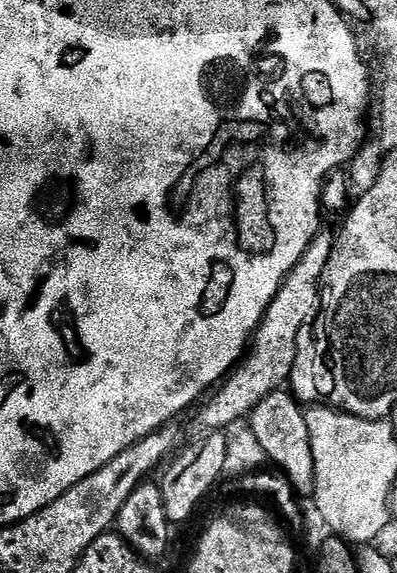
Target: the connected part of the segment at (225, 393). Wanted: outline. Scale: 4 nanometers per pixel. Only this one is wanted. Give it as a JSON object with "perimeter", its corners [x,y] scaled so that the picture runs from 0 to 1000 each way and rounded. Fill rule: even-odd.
{"perimeter":[[[821,403],[804,405],[791,422],[766,438],[756,459],[746,459],[738,473],[710,490],[710,499],[670,539],[660,565],[650,569],[635,590],[635,607],[617,618],[607,635],[577,653],[567,670],[506,709],[511,714],[499,735],[521,742],[521,750],[569,752],[577,742],[594,740],[607,728],[610,733],[627,729],[630,719],[655,703],[655,696],[693,684],[708,674],[700,670],[708,665],[713,670],[728,660],[741,602],[756,585],[756,574],[781,565],[811,534],[811,492],[829,452],[841,443],[841,424],[839,412],[829,414]]]}

